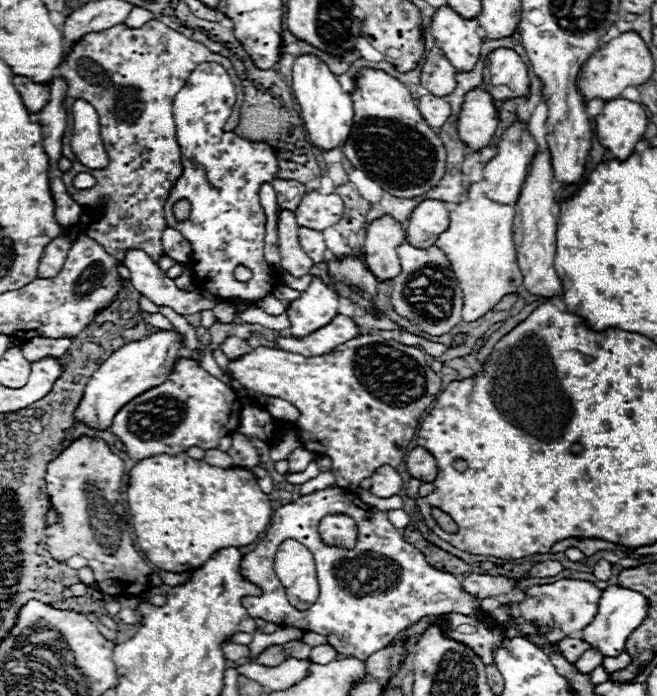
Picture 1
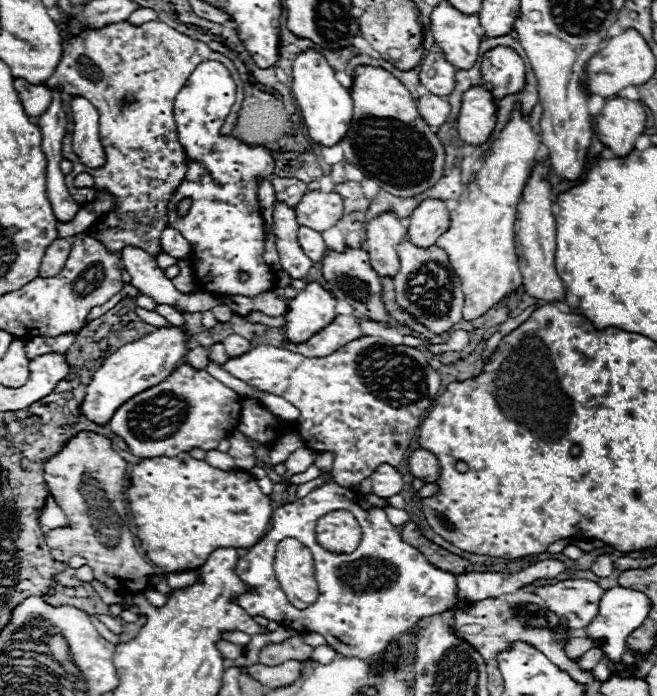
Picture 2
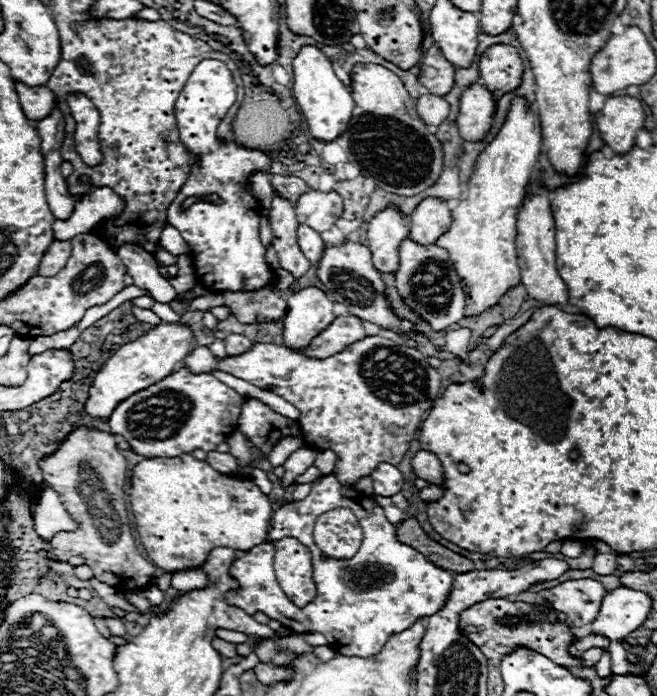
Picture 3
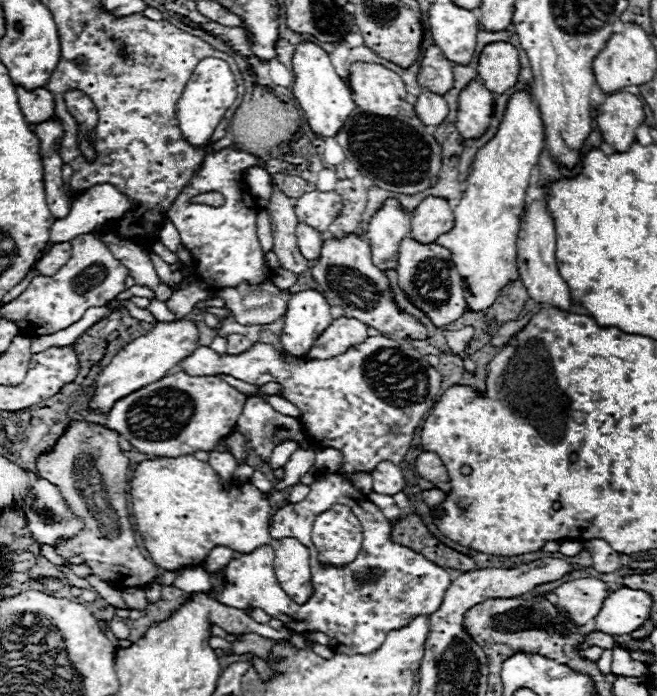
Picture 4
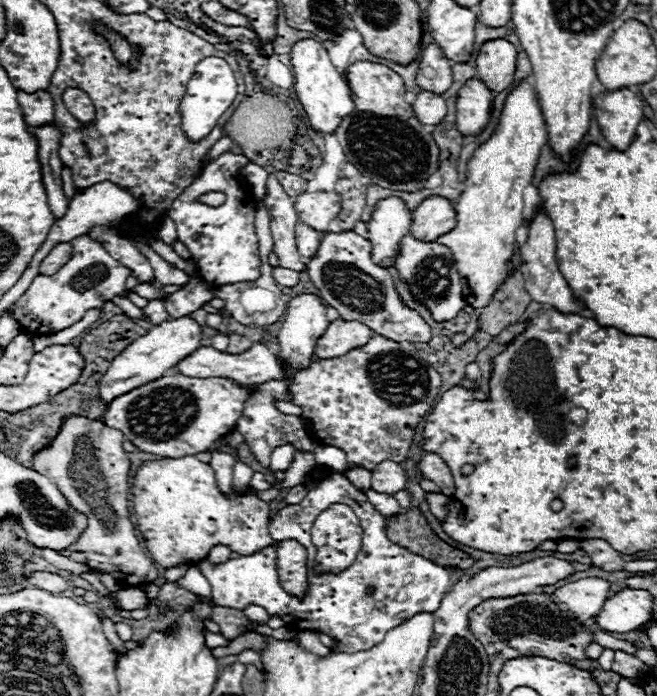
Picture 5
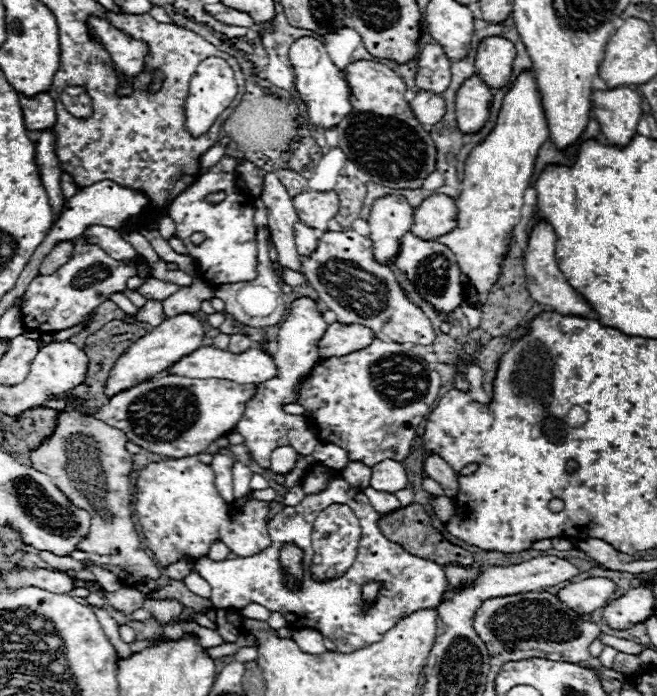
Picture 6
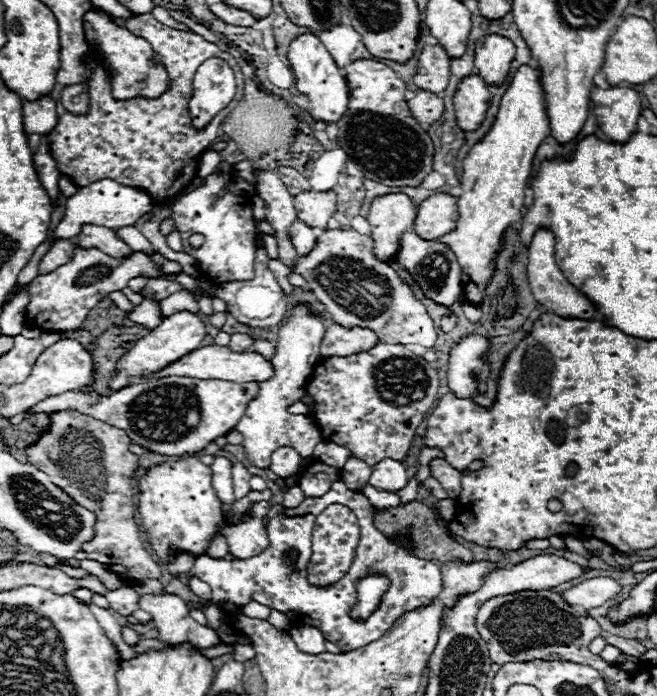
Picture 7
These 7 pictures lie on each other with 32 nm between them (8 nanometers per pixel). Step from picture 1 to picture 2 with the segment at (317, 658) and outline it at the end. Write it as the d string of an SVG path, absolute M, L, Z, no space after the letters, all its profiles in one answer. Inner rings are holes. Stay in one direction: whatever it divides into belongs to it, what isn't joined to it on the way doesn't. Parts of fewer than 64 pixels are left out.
M316 646L314 652L312 652L312 656L314 656L314 660L318 660L318 662L330 662L330 660L334 660L338 654L336 654L336 650L332 650L330 646Z

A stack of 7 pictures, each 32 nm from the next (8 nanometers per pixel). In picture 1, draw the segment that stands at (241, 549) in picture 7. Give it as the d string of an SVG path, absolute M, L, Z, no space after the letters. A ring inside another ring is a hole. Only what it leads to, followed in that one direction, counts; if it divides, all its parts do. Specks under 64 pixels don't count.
M186 452L178 456L164 454L140 460L130 470L126 500L130 506L138 546L154 566L166 572L188 572L202 566L210 558L210 554L220 548L242 548L256 542L256 538L266 532L272 518L270 498L260 490L250 470L216 468L206 464L204 460L190 458Z

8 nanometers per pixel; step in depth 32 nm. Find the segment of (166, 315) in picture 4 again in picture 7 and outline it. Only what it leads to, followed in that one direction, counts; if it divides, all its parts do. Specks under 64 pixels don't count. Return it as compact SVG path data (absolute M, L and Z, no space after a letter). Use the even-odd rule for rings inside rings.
M144 298L138 306L134 306L132 312L126 312L126 318L144 326L144 328L156 328L164 316L162 316L156 300Z

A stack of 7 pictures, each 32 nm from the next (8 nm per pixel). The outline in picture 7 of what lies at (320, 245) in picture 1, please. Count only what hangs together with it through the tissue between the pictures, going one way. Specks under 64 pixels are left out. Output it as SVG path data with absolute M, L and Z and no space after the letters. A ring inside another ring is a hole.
M296 220L296 222L290 226L290 240L292 240L296 252L298 252L300 256L304 256L304 254L308 254L308 252L314 248L314 244L316 244L316 234L314 234L314 230L312 230L310 226L306 226L304 222Z

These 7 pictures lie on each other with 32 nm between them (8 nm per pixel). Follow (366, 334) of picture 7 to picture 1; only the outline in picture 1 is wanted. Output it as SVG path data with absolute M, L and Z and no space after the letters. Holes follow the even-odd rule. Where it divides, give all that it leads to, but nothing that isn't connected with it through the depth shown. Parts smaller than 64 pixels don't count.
M338 314L330 324L326 324L324 328L316 330L314 334L302 340L294 340L288 336L278 338L278 348L284 348L294 354L302 354L302 356L324 356L330 350L344 344L346 340L352 340L354 336L360 336L360 334L362 334L360 328L354 324L350 316Z

